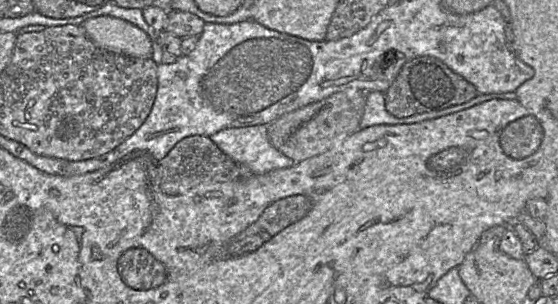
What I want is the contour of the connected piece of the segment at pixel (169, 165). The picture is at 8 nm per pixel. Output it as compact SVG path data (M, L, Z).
M193 135L180 140L158 165L158 185L168 195L184 193L206 182L240 178L240 166L224 154L208 136Z

